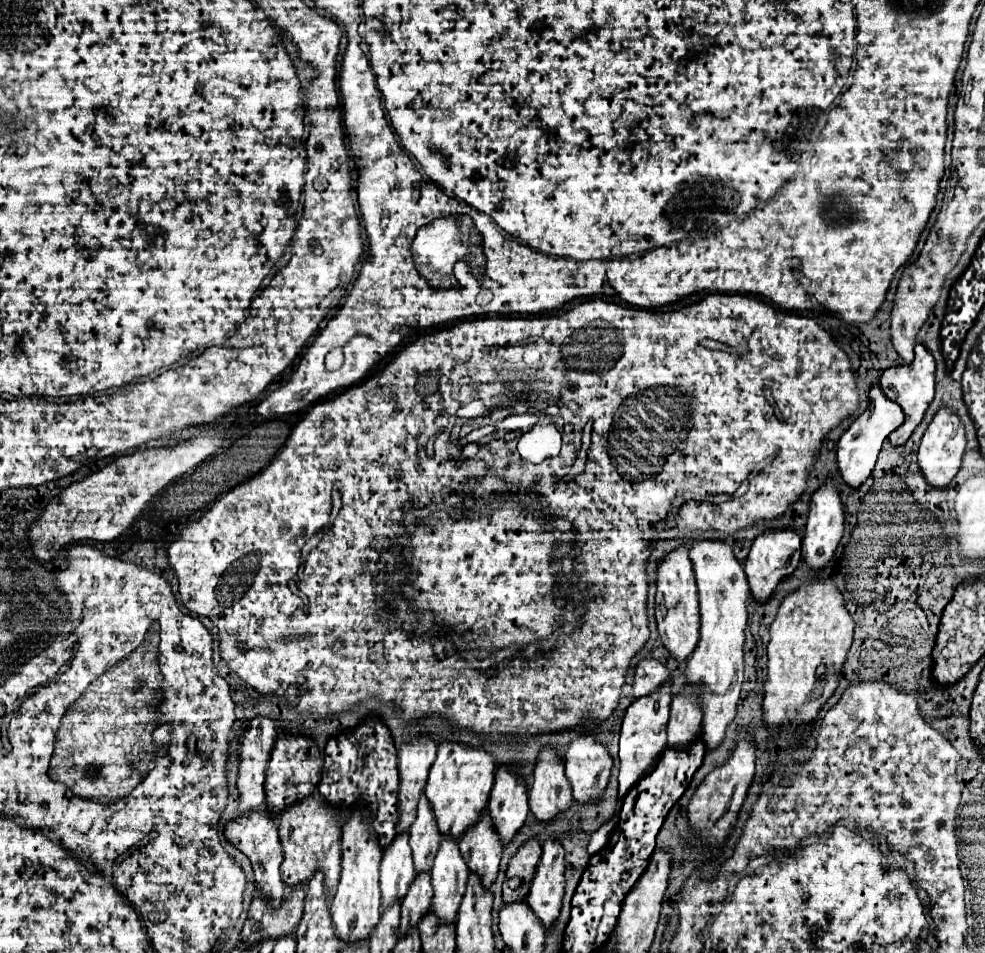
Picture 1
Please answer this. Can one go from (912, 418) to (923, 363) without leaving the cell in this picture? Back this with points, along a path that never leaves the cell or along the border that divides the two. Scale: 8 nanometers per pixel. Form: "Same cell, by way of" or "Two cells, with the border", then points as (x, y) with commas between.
Same cell, by way of (926, 390)

